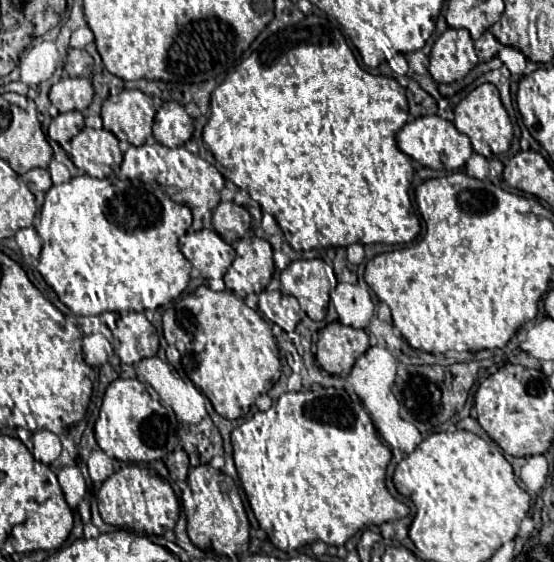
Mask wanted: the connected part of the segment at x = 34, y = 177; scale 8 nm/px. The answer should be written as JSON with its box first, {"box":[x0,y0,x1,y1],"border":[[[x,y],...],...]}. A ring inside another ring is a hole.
{"box":[23,169,53,193],"border":[[[31,169],[23,175],[23,181],[29,185],[29,189],[33,193],[37,191],[47,191],[53,183],[51,183],[51,175],[47,169]]]}

